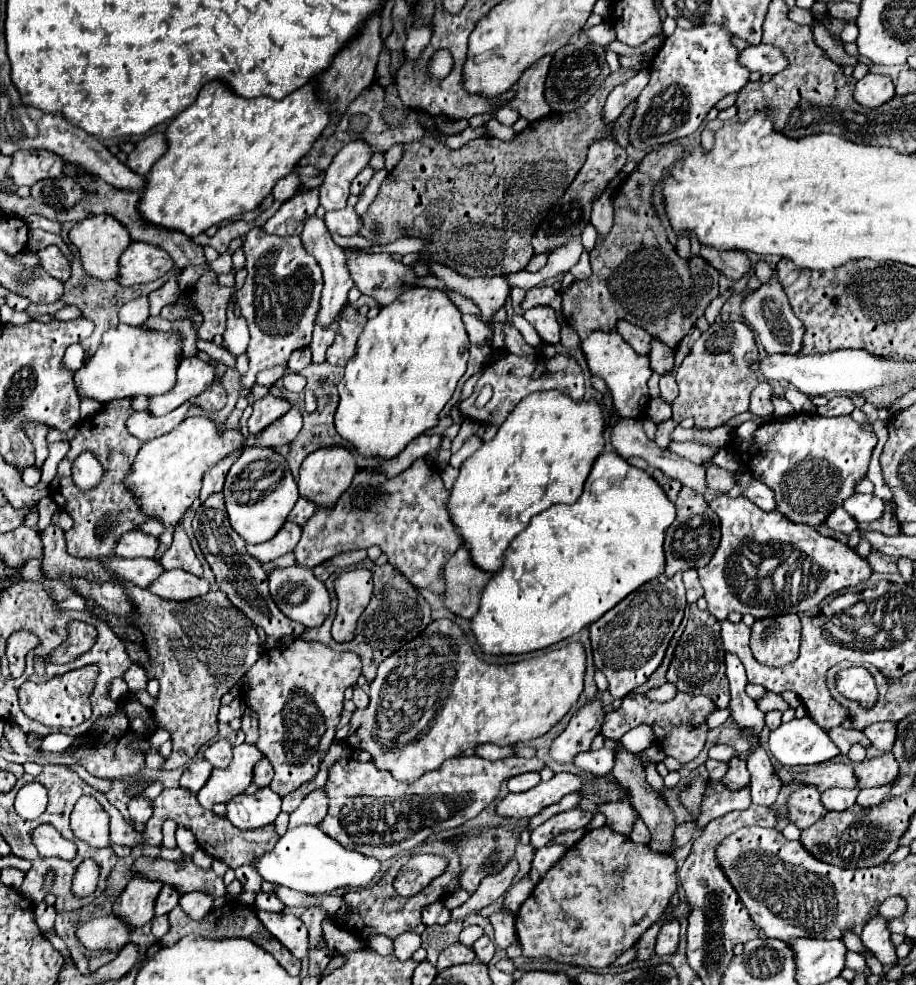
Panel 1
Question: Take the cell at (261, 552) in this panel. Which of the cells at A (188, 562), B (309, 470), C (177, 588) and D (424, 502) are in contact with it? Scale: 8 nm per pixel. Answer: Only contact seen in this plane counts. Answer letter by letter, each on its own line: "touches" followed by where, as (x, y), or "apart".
A: apart
B: apart
C: apart
D: touches (298, 539)

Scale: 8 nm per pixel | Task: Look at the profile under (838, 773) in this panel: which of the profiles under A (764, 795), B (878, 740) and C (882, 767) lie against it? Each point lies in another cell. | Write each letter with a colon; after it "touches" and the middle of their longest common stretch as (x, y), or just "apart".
A: touches (778, 777)
B: apart
C: touches (855, 775)

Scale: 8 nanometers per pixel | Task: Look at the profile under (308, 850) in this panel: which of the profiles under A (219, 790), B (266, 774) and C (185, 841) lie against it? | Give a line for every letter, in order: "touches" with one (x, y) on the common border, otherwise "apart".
A: apart
B: apart
C: apart

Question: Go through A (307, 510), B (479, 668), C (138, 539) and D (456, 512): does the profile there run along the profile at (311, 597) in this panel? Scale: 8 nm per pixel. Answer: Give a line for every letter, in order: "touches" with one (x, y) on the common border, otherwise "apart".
A: apart
B: apart
C: apart
D: apart

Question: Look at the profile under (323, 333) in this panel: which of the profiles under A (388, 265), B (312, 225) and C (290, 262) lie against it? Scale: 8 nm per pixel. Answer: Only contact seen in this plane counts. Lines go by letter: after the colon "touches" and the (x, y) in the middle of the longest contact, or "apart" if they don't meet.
A: apart
B: touches (327, 325)
C: touches (311, 335)

